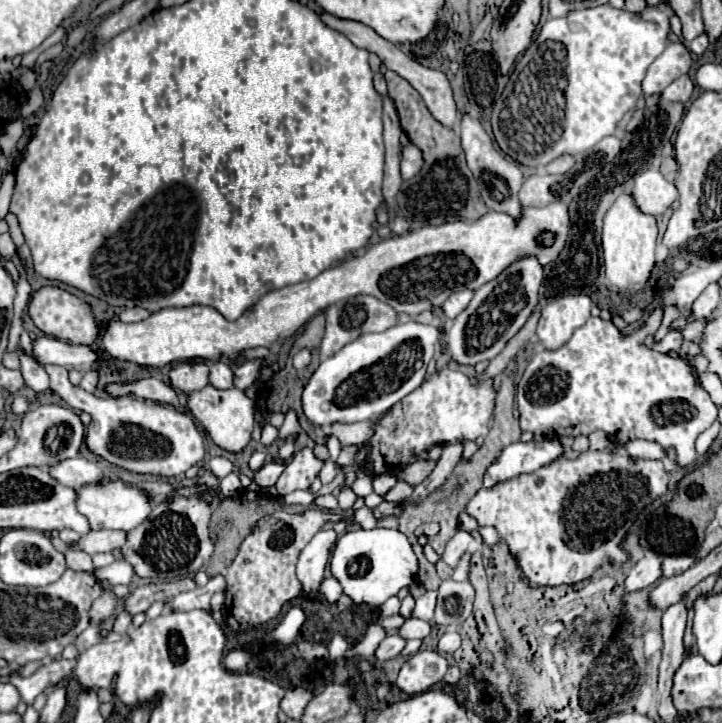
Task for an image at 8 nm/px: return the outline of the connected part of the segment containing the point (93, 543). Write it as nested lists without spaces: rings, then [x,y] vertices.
[[[100,530],[100,532],[90,532],[82,536],[72,548],[74,550],[84,550],[88,554],[96,552],[116,552],[124,546],[126,542],[126,532],[124,530]]]

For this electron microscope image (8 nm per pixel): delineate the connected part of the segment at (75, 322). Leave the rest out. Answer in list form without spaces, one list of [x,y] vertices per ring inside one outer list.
[[[52,286],[40,288],[38,292],[32,294],[32,300],[28,304],[28,314],[32,316],[34,324],[48,336],[70,340],[72,344],[94,344],[100,338],[102,324],[94,320],[90,306],[66,290],[52,288]]]

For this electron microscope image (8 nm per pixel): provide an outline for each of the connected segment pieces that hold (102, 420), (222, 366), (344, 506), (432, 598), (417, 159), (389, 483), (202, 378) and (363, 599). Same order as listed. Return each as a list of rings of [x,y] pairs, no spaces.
[[[44,366],[48,376],[50,376],[50,388],[74,410],[82,410],[86,414],[90,414],[90,424],[88,424],[88,432],[86,432],[86,446],[92,454],[104,458],[106,462],[124,468],[128,472],[134,474],[154,474],[154,476],[180,476],[184,474],[190,466],[200,464],[204,458],[204,436],[198,432],[192,416],[178,412],[174,406],[166,406],[166,404],[156,404],[133,395],[120,396],[120,398],[96,398],[94,394],[74,386],[68,380],[68,370],[60,368],[60,366]]]
[[[212,362],[210,364],[210,384],[216,390],[228,390],[234,386],[234,374],[226,362]]]
[[[345,486],[345,488],[341,490],[337,495],[337,499],[339,502],[339,507],[342,510],[348,510],[352,508],[357,499],[357,495],[353,493],[353,491],[349,487]]]
[[[432,590],[432,592],[426,592],[424,596],[420,596],[416,600],[416,608],[414,608],[412,616],[430,622],[434,618],[434,606],[436,606],[436,592]]]
[[[414,144],[402,148],[402,178],[404,180],[414,178],[420,168],[422,168],[422,152]]]
[[[378,474],[378,476],[372,478],[372,482],[374,482],[374,490],[376,490],[376,494],[386,496],[386,494],[394,488],[394,484],[396,484],[396,476],[394,476],[394,474]]]
[[[180,362],[168,372],[168,378],[174,388],[188,394],[208,384],[208,366],[204,362]]]
[[[352,528],[338,538],[330,558],[330,572],[340,582],[344,594],[356,604],[384,604],[390,596],[396,596],[400,588],[414,582],[418,560],[408,538],[398,530],[364,530]]]

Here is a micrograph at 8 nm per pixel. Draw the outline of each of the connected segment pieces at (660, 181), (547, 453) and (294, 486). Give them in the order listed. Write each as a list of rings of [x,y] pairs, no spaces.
[[[646,170],[638,174],[638,180],[634,180],[630,196],[644,214],[660,216],[678,198],[678,190],[660,172]]]
[[[558,438],[554,440],[530,440],[530,442],[514,442],[506,446],[494,464],[486,470],[483,487],[492,488],[500,480],[514,478],[524,472],[534,472],[550,462],[562,458],[566,448]]]
[[[298,450],[298,454],[292,456],[292,460],[286,464],[284,472],[276,482],[278,494],[284,496],[294,490],[308,490],[314,478],[318,478],[322,466],[324,460],[316,458],[312,450]]]

